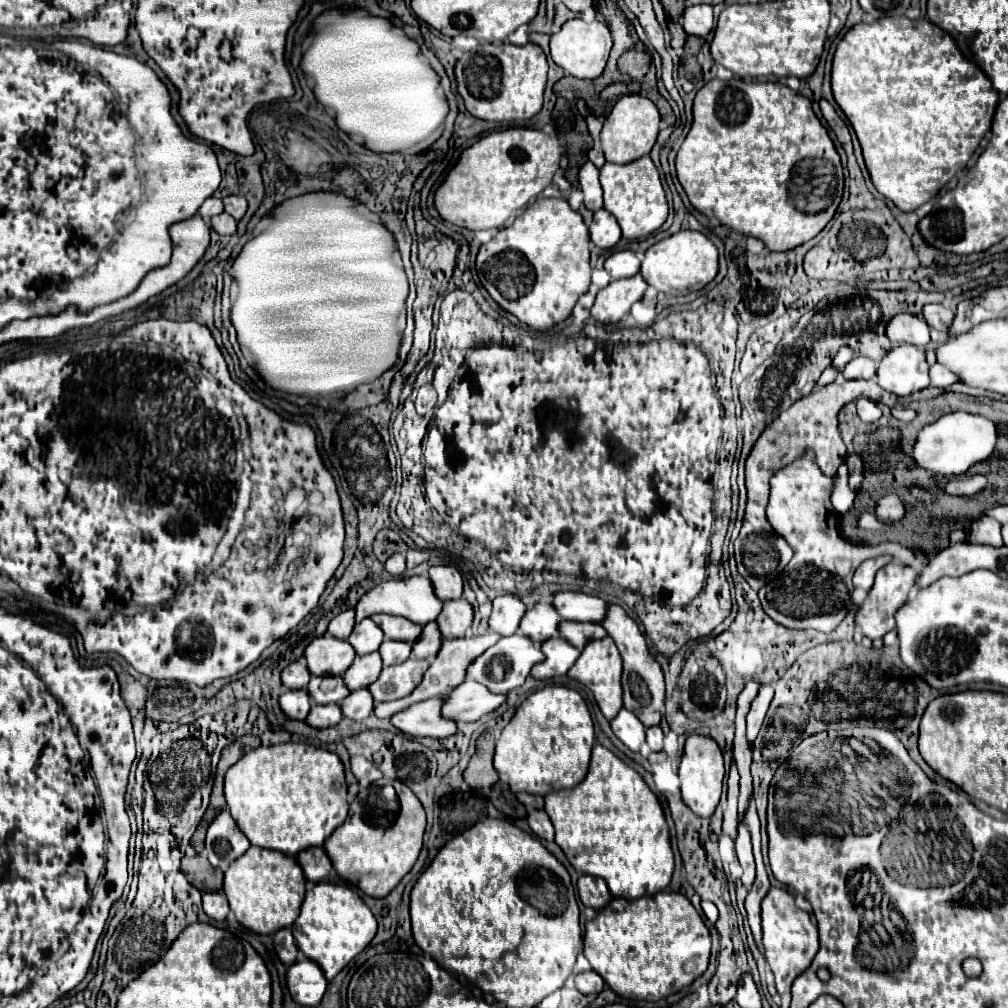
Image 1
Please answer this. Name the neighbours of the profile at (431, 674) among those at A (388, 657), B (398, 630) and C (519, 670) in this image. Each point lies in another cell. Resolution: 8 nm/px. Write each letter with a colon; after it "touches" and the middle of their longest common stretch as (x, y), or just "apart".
A: apart
B: apart
C: touches (478, 656)

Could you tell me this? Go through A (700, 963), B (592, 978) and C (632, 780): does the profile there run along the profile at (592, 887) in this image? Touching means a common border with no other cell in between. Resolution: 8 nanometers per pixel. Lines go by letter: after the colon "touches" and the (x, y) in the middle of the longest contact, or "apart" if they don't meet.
A: touches (606, 905)
B: apart
C: touches (602, 878)

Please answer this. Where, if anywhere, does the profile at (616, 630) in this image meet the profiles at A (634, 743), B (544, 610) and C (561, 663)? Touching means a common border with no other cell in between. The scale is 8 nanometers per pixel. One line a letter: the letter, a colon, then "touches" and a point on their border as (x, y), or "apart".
A: touches (635, 715)
B: apart
C: apart

